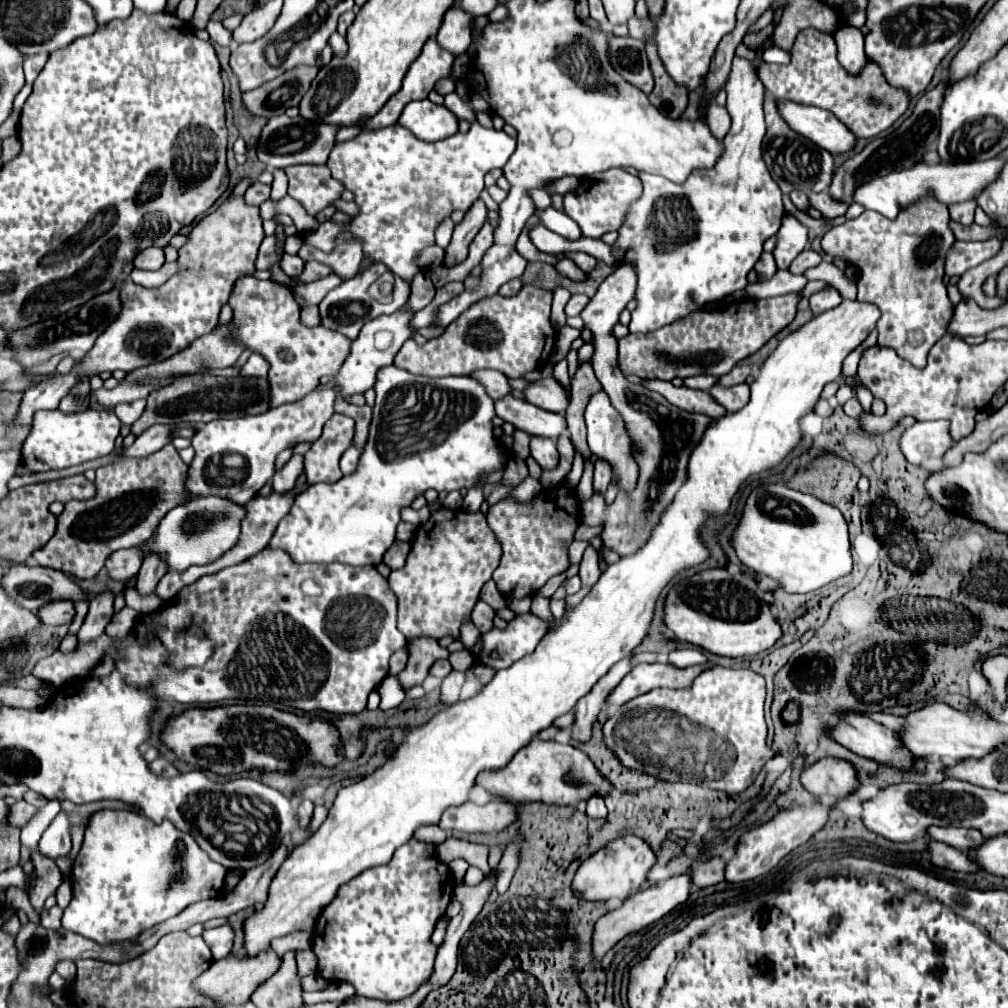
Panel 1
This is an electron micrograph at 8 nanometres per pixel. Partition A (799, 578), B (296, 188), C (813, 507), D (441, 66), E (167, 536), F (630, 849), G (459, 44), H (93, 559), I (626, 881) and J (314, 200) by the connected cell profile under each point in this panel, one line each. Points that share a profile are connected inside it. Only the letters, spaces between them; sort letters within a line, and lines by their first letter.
A C
B J
D
E
F I
G
H

